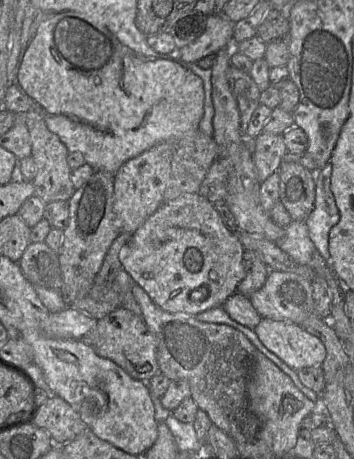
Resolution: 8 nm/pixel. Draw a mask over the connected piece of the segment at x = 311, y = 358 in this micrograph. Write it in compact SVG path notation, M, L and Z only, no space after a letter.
M262 318L253 331L268 350L295 371L321 367L326 358L322 341L296 323Z

